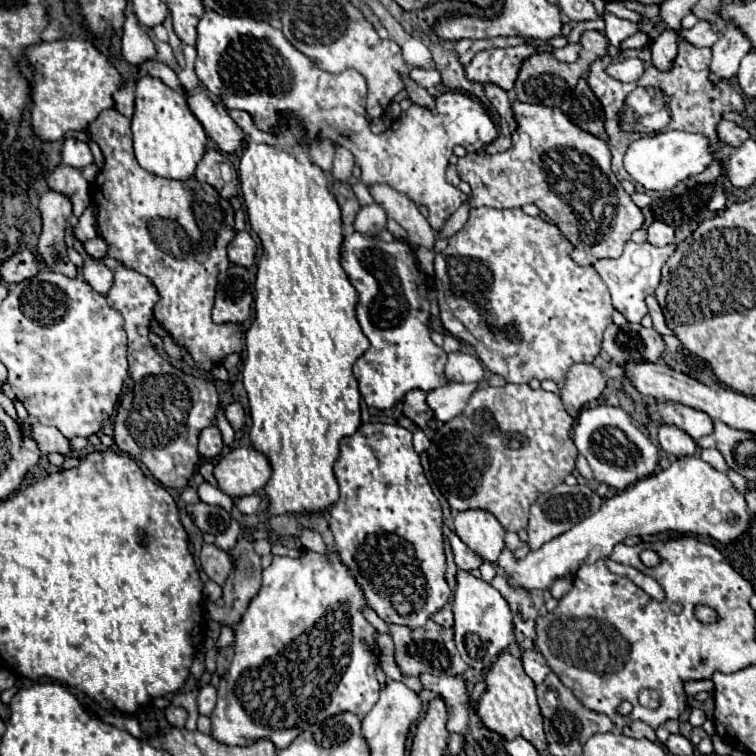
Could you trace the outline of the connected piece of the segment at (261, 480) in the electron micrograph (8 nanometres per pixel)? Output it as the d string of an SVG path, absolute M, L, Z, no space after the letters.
M252 446L232 448L226 456L222 456L218 466L214 468L218 488L232 498L248 496L262 490L270 474L270 460L264 452Z

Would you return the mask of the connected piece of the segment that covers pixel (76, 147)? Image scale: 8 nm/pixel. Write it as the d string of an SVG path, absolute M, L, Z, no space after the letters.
M66 138L64 148L62 148L62 162L72 168L82 170L94 162L94 156L92 156L86 142L80 142L76 138Z

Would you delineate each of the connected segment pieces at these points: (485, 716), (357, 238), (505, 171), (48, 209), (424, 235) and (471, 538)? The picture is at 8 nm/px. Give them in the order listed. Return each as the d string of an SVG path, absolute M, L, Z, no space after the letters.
M510 652L500 654L500 658L494 662L494 666L490 668L490 672L486 676L486 682L488 682L488 690L478 702L478 714L480 714L482 724L488 730L500 734L504 740L514 740L514 738L522 736L540 754L544 754L546 752L546 738L544 738L544 730L542 730L540 708L536 704L534 682L532 682L532 678L526 676L520 658L512 656Z
M352 232L342 244L342 266L360 294L356 316L370 340L370 348L354 364L354 378L364 402L370 408L388 410L402 402L410 390L428 392L446 386L446 352L430 340L430 302L412 246L400 240L382 242Z
M514 102L512 104L514 108L514 114L516 114L516 122L518 122L518 128L516 132L512 134L512 148L500 156L462 156L458 158L458 170L460 170L460 178L464 182L470 184L472 188L472 208L476 206L492 206L492 208L522 208L524 204L536 204L552 222L556 222L556 226L560 226L562 234L576 246L576 250L572 252L572 258L576 258L576 262L580 264L594 264L596 260L600 258L618 258L622 254L622 248L624 244L630 240L630 234L638 228L642 228L644 224L644 216L642 216L642 210L632 202L632 198L624 192L624 188L620 186L618 178L614 176L610 164L612 164L612 154L610 154L610 148L606 146L606 142L602 142L600 138L580 130L578 126L574 126L572 122L568 122L568 118L562 114L560 108L548 108L548 106L536 106L536 104L522 104L522 102Z
M48 190L40 196L40 212L42 212L42 234L38 242L38 254L42 262L52 270L60 272L68 278L76 278L78 270L68 260L64 234L66 234L66 222L72 214L72 202L64 198L64 194L56 194L54 190Z
M370 186L370 192L374 200L380 202L384 210L388 210L388 216L394 218L408 232L408 242L412 246L424 246L430 250L434 248L434 230L410 198L404 198L404 194L396 194L396 190L388 190L388 186Z
M480 508L464 510L456 514L454 526L460 540L472 550L476 550L476 554L480 554L484 560L490 562L498 560L504 548L506 530L502 528L502 524L496 520L494 514Z

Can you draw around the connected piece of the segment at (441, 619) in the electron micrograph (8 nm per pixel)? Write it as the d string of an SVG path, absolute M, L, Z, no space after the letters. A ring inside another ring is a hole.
M444 606L440 612L436 612L436 614L432 616L432 620L434 620L436 624L444 626L444 628L450 628L450 626L454 624L454 616L452 616L452 610L450 610L450 606Z

